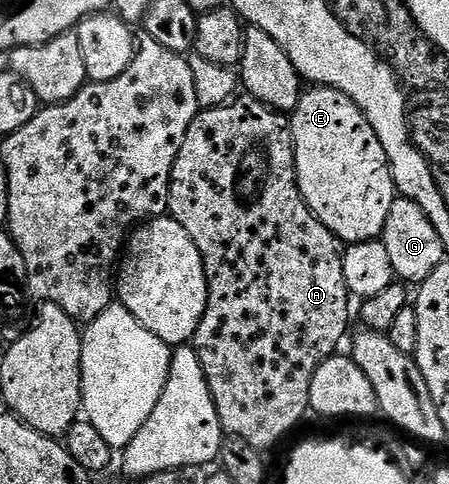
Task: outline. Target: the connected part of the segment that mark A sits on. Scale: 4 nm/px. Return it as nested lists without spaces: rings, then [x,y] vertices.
[[[251,97],[237,98],[235,101],[224,104],[223,107],[209,107],[201,110],[200,114],[194,117],[194,121],[190,125],[190,129],[186,133],[186,141],[182,141],[182,149],[178,149],[178,161],[174,161],[174,169],[172,170],[172,180],[170,181],[170,193],[168,194],[168,211],[171,218],[178,221],[178,225],[182,225],[182,229],[186,229],[186,233],[190,233],[190,237],[194,241],[194,245],[198,245],[198,253],[202,253],[202,261],[204,262],[204,272],[206,273],[206,281],[208,282],[208,304],[206,305],[206,313],[202,317],[202,321],[198,325],[196,335],[190,340],[191,346],[196,348],[198,357],[202,361],[202,369],[206,373],[206,381],[210,385],[210,393],[214,397],[214,405],[218,409],[218,417],[220,425],[224,428],[225,436],[241,439],[250,445],[254,445],[261,453],[268,453],[275,443],[280,443],[300,422],[303,421],[304,415],[309,414],[308,402],[310,401],[310,381],[314,377],[314,373],[319,367],[331,359],[333,355],[341,350],[340,342],[349,334],[348,331],[348,299],[350,300],[350,292],[346,285],[346,273],[342,273],[342,261],[344,260],[344,247],[340,238],[337,237],[330,229],[326,229],[326,225],[322,225],[322,221],[318,221],[318,217],[313,215],[312,210],[304,203],[304,198],[300,196],[300,186],[296,180],[296,150],[292,144],[292,129],[290,119],[287,114],[275,111],[273,107],[268,107],[264,103],[258,102],[257,99]]]

